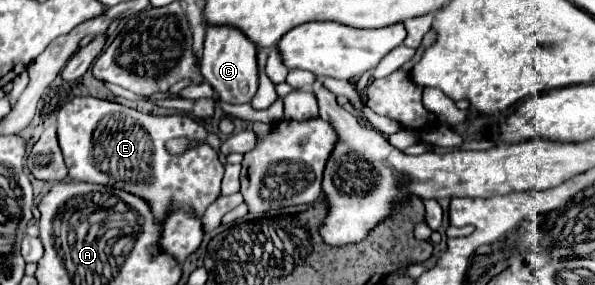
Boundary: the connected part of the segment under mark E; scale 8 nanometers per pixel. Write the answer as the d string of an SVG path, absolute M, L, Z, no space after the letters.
M74 97L68 101L58 115L58 141L64 153L64 161L70 171L72 181L88 181L88 183L100 183L100 185L110 185L116 189L130 191L142 199L146 199L154 211L154 215L164 221L168 211L180 209L186 205L192 205L196 215L204 215L206 207L216 201L220 195L220 181L224 175L224 167L218 159L218 153L202 141L202 145L186 151L184 155L170 155L166 151L166 141L174 137L190 137L190 139L206 139L208 131L204 125L194 121L188 115L166 115L166 117L156 117L156 115L146 115L140 111L134 111L130 107L96 99L96 97Z

